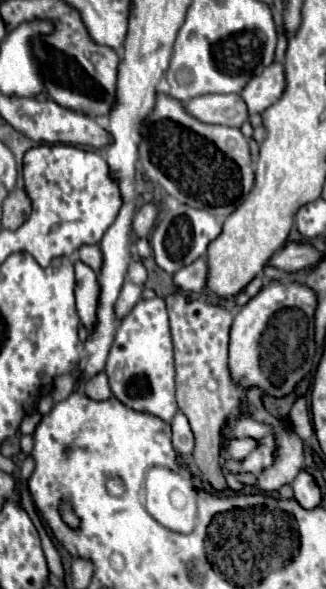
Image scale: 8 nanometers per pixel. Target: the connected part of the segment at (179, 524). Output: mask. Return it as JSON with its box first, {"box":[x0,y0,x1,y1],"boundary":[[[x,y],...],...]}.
{"box":[146,466,200,534],"boundary":[[[154,466],[146,474],[146,510],[168,530],[188,534],[194,530],[198,516],[198,490],[200,482],[188,470],[170,470],[164,466]]]}

